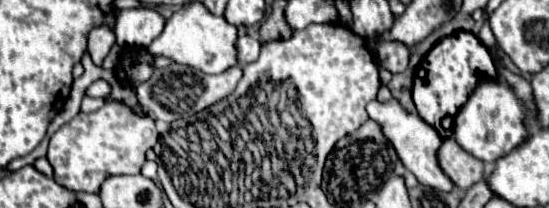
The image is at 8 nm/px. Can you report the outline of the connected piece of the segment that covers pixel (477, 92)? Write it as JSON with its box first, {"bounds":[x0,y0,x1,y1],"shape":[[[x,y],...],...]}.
{"bounds":[453,79,527,163],"shape":[[[483,79],[473,89],[469,101],[455,115],[453,123],[455,141],[473,157],[483,163],[493,163],[495,159],[511,153],[527,139],[525,127],[525,107],[515,95],[513,87],[503,79]]]}

